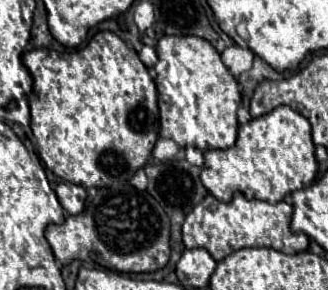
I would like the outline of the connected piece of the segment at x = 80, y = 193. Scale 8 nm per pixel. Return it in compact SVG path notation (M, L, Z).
M61 182L61 184L57 184L55 194L57 194L61 206L63 206L69 214L77 214L77 212L83 210L85 196L87 196L87 192L85 192L83 186L69 184L69 182Z

